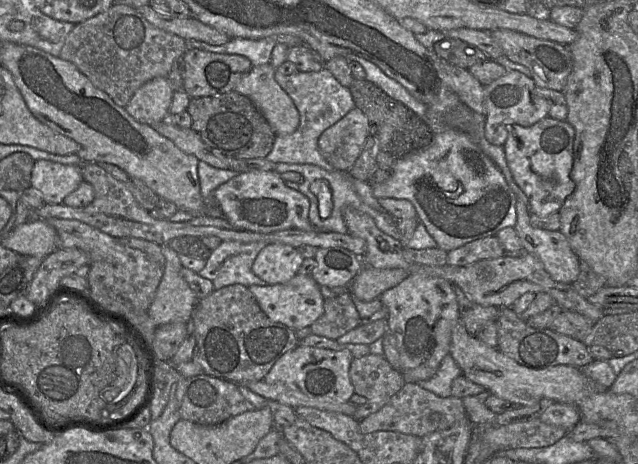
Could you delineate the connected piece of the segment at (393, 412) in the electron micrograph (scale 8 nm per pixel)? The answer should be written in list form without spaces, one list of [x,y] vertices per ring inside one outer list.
[[[405,382],[403,387],[381,409],[359,421],[359,429],[364,434],[394,431],[422,438],[434,431],[451,428],[465,417],[467,414],[462,399],[453,396],[439,397],[421,388],[417,383]]]

